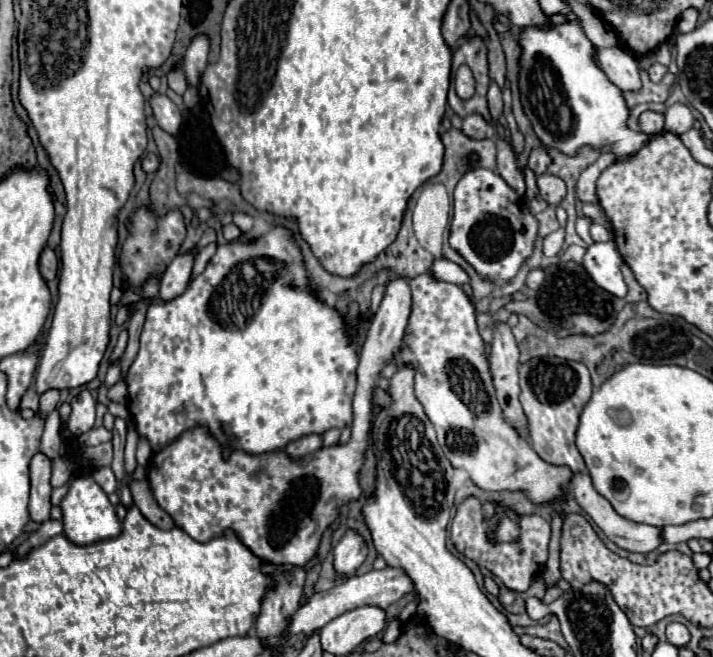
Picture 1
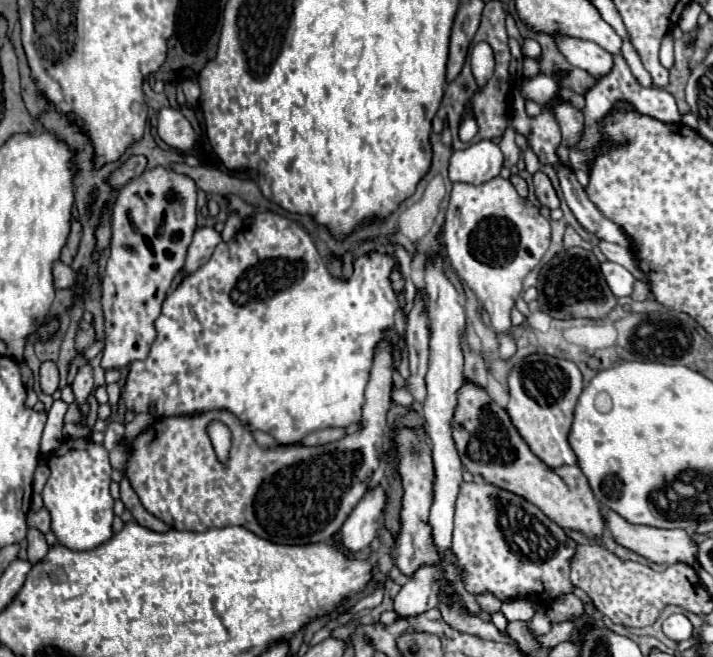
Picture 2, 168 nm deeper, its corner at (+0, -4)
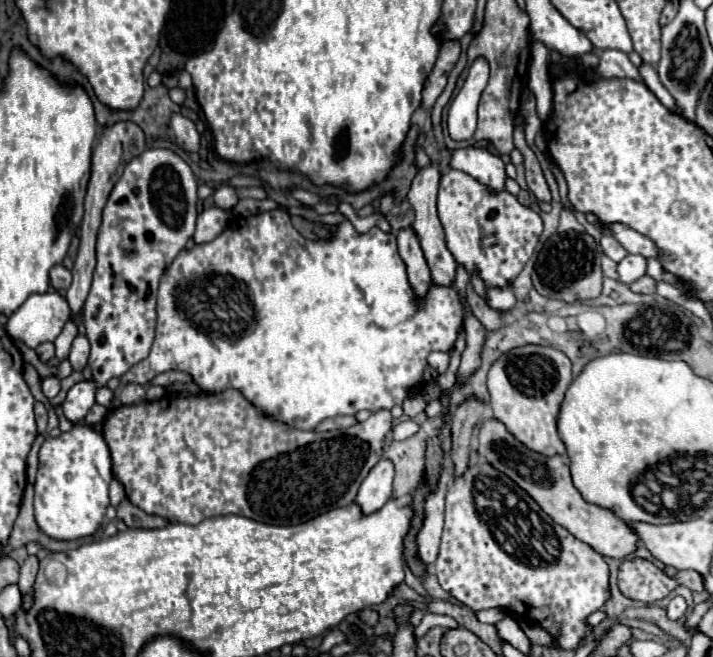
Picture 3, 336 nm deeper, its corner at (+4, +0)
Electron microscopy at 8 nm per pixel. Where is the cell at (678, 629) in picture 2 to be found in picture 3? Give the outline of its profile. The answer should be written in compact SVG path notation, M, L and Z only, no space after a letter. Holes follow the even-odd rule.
M679 595L673 597L671 603L669 603L669 607L667 607L667 615L669 615L669 619L677 621L677 619L681 619L681 617L685 615L685 611L687 611L687 603L685 603L685 599L679 597Z

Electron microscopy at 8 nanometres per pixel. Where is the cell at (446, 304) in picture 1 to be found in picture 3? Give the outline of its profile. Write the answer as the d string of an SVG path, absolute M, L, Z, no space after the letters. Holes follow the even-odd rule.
M489 419L481 425L477 449L495 469L499 469L507 477L511 477L521 489L525 489L555 523L565 527L579 541L593 547L599 555L613 557L613 559L625 559L639 547L639 535L635 535L635 531L625 521L615 517L609 509L587 503L579 495L579 491L575 489L575 485L571 481L567 455L545 457L535 451L529 451L497 419Z

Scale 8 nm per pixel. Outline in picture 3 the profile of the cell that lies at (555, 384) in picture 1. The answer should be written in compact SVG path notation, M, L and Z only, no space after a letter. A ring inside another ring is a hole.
M523 345L511 349L491 365L487 375L487 389L491 395L489 403L493 415L527 449L541 455L565 453L565 445L557 435L557 415L571 381L571 361L565 353L541 345Z

